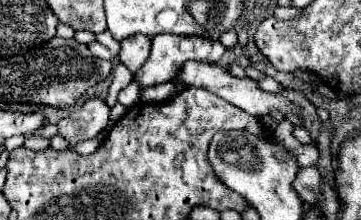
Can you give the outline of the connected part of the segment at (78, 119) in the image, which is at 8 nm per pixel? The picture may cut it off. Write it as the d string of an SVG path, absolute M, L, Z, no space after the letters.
M102 98L86 100L78 110L58 122L58 134L70 144L96 138L108 126L110 106Z

